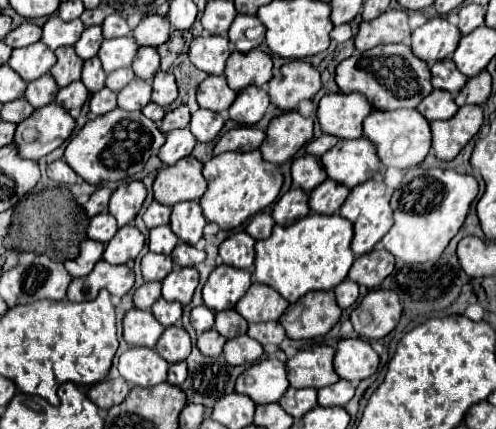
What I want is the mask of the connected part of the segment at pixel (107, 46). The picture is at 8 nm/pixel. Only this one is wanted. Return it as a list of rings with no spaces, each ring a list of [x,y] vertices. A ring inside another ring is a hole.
[[[132,36],[112,38],[112,40],[102,42],[102,46],[98,50],[98,58],[102,60],[102,66],[104,66],[106,74],[110,74],[118,68],[130,66],[136,52],[138,52],[138,44]]]

